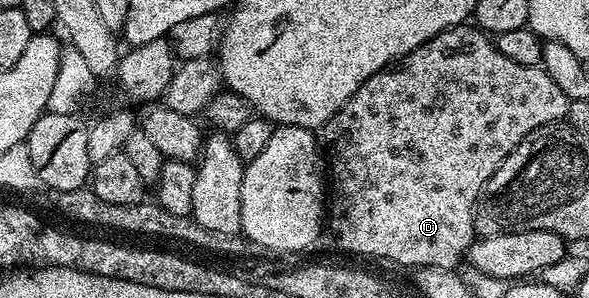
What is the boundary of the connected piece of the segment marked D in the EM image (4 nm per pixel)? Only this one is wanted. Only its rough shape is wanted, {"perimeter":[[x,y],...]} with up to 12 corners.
{"perimeter":[[449,27],[323,128],[339,245],[456,268],[571,100]]}

